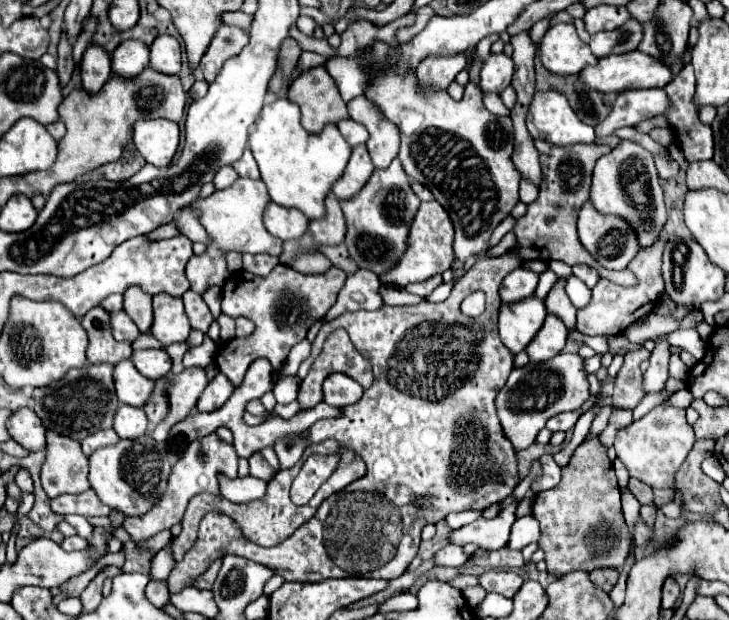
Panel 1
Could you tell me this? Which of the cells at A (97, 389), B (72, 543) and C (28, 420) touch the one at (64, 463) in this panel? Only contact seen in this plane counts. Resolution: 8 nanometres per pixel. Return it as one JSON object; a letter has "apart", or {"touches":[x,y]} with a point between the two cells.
{"A":{"touches":[63,435]},"B":"apart","C":{"touches":[45,440]}}

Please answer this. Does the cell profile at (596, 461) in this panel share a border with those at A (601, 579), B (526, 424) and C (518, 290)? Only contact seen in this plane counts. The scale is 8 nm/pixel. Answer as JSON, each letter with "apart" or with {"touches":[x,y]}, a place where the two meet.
{"A":{"touches":[604,568]},"B":"apart","C":"apart"}

